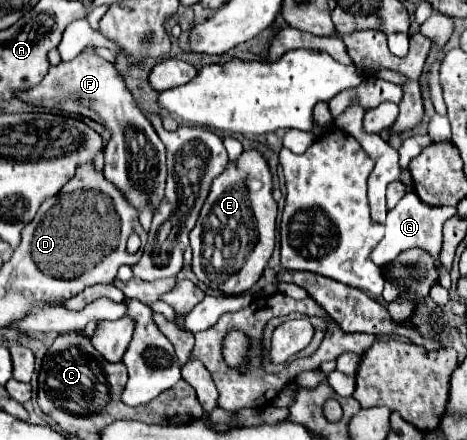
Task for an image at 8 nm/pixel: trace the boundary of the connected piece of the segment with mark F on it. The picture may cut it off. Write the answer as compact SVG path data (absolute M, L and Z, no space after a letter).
M87 48L75 60L51 66L41 84L17 96L33 106L61 108L71 114L89 116L107 124L111 138L105 146L105 178L123 192L135 210L141 212L151 206L151 210L157 212L157 206L165 198L165 146L151 122L137 108L123 78L107 60L95 56L91 48Z

